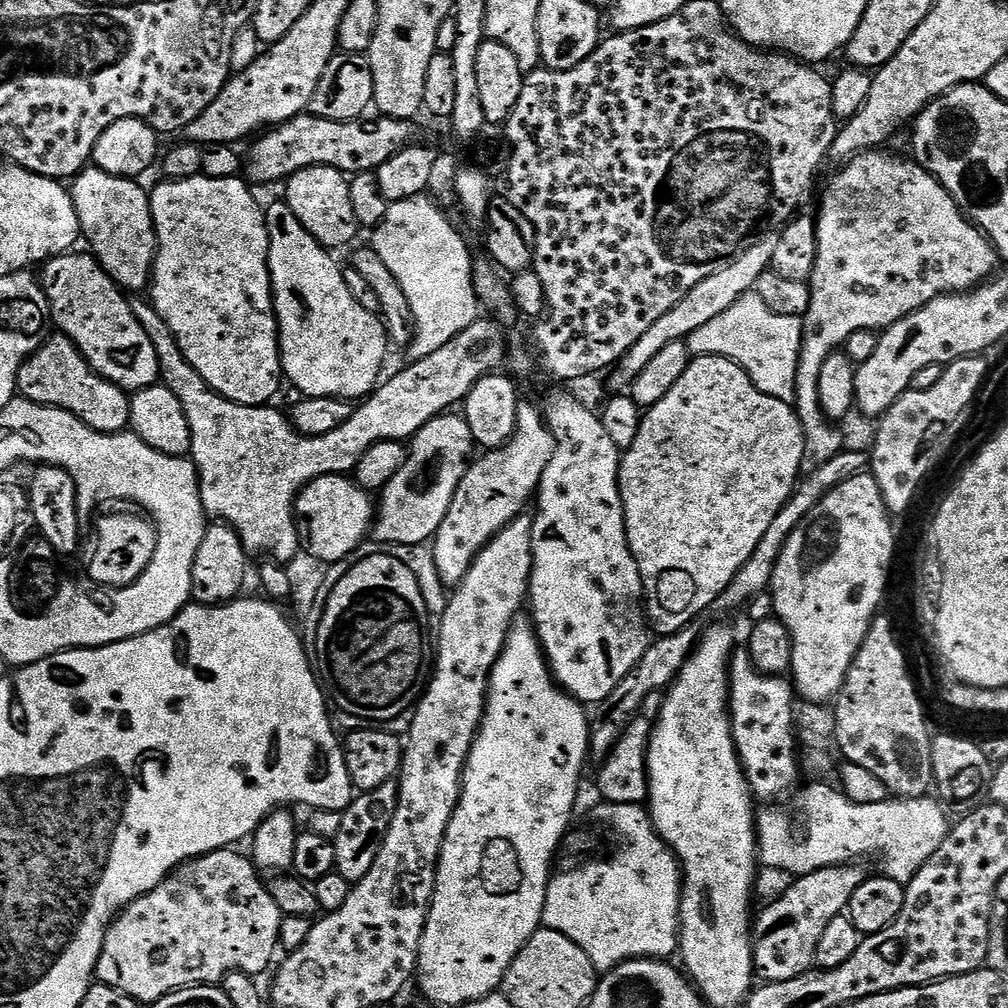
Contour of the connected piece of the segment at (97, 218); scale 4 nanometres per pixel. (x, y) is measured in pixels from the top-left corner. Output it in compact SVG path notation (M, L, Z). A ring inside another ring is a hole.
M89 166L71 181L70 191L80 231L83 239L88 239L87 247L91 255L125 293L143 293L140 291L149 287L152 263L156 260L156 227L152 221L152 202L146 188L144 192L143 186L135 179L106 174L100 168Z

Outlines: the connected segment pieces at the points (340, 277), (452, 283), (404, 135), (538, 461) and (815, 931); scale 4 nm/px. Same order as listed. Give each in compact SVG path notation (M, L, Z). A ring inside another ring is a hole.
M280 202L280 204L272 204L270 206L267 205L264 213L264 221L266 222L266 234L270 238L268 269L270 270L270 278L272 279L272 301L276 303L276 322L280 329L280 362L287 383L289 380L300 391L300 394L304 396L334 396L337 400L347 400L349 402L356 402L361 398L367 397L377 387L378 381L381 379L380 367L383 366L384 359L388 356L388 348L390 349L390 337L388 335L388 329L384 326L383 319L377 313L366 310L366 306L362 306L358 302L358 298L354 298L354 294L350 294L350 286L346 286L346 278L344 277L342 264L339 264L332 257L335 255L329 249L323 248L305 230L302 222L298 222L298 218L294 218L294 210L290 210L287 202Z
M416 195L414 198L402 199L389 203L386 218L374 229L371 229L370 247L376 251L378 258L386 265L386 270L394 274L406 302L410 302L410 314L414 325L414 335L410 345L412 360L426 358L434 350L442 350L462 330L466 330L481 315L482 305L476 297L476 287L472 281L473 257L468 254L468 246L460 237L455 226L448 221L448 216L429 195Z
M311 114L298 115L259 137L261 140L249 150L248 158L246 154L246 172L248 168L249 174L260 184L272 184L275 180L284 182L298 170L314 166L326 166L345 174L375 172L382 162L394 158L394 154L417 139L417 125L413 121L395 120L389 116L368 119L334 122Z
M528 402L518 406L518 418L514 434L501 446L483 453L484 457L473 459L469 464L458 490L454 494L454 502L450 502L450 510L446 510L446 518L442 518L442 526L438 526L435 536L430 541L434 554L434 566L438 570L438 578L445 586L455 586L466 578L466 570L474 562L474 558L493 538L498 535L512 520L525 511L524 503L533 499L540 487L540 479L556 449L554 438L544 420L544 413Z
M860 862L834 865L797 876L791 881L793 884L761 916L755 917L752 963L761 981L777 984L813 971L818 941L826 931L826 926L830 926L834 918L845 915L854 890L858 890L858 886L862 886L862 882L870 875L869 869L864 869L862 865Z

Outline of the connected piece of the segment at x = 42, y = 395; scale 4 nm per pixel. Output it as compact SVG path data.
M63 334L49 335L42 347L24 361L16 379L16 387L23 399L44 404L47 408L66 410L95 432L122 432L132 422L129 393L98 375L88 365L88 359L77 350L75 342Z

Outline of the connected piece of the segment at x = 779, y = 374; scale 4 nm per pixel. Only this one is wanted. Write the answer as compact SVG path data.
M749 294L738 298L730 310L706 322L687 338L688 351L693 357L721 356L732 360L754 382L762 394L792 404L796 399L796 370L804 337L804 322L799 316L774 314L762 298Z

